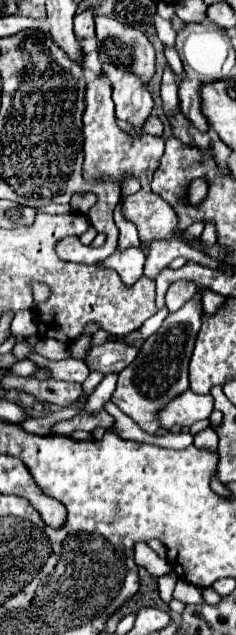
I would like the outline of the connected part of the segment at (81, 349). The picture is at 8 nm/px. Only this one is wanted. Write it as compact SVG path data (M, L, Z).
M84 335L80 339L76 339L72 345L70 345L70 353L74 359L86 359L88 351L92 349L92 335Z

